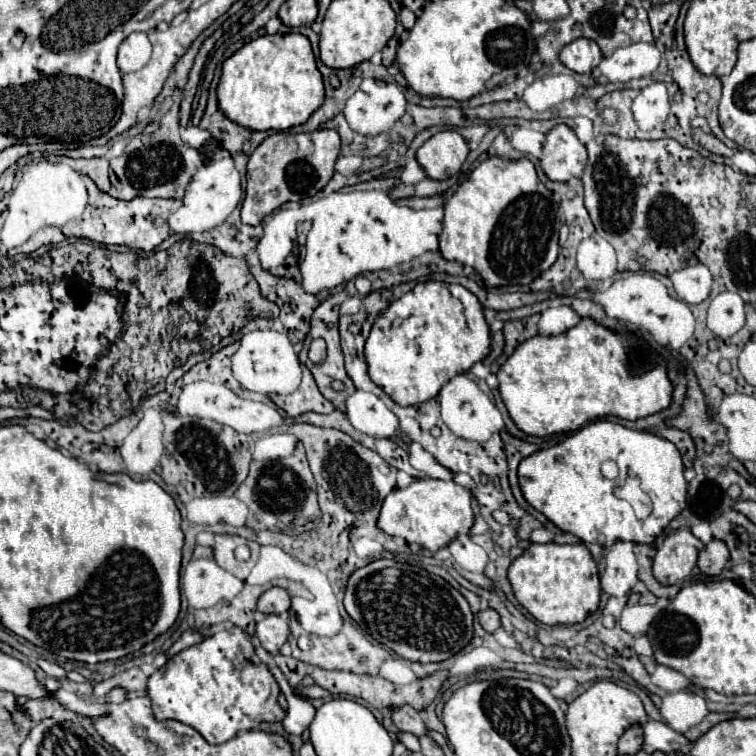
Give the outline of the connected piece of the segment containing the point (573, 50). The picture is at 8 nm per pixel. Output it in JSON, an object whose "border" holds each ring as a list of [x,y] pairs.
{"border":[[[578,38],[560,50],[560,62],[576,74],[592,72],[602,60],[602,52],[594,40]]]}

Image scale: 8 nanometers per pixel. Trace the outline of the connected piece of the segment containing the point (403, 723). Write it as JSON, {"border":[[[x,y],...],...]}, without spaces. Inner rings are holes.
{"border":[[[402,706],[402,708],[394,710],[394,712],[390,712],[390,716],[392,716],[392,722],[396,724],[396,728],[400,732],[410,732],[410,734],[414,734],[418,738],[428,732],[428,728],[426,728],[426,724],[422,720],[422,714],[416,712],[410,706]]]}

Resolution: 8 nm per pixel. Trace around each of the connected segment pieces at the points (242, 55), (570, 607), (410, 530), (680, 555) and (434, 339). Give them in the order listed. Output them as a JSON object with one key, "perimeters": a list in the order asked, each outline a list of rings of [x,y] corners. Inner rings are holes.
{"perimeters":[[[[266,34],[236,54],[224,66],[218,82],[218,108],[248,130],[288,130],[304,124],[322,106],[324,84],[310,42],[302,34]]],[[[530,544],[508,568],[516,600],[542,624],[580,624],[598,610],[600,580],[598,566],[588,548],[578,544]]],[[[434,478],[414,480],[406,488],[394,488],[382,502],[378,516],[378,528],[390,536],[400,536],[406,542],[416,542],[426,550],[438,550],[448,546],[456,536],[468,534],[474,524],[472,494],[456,482],[444,482]]],[[[680,528],[668,534],[654,556],[654,578],[668,586],[686,580],[696,566],[696,556],[704,544],[690,532],[690,528]]],[[[420,282],[402,298],[390,302],[390,306],[376,318],[370,336],[364,344],[364,358],[368,374],[396,404],[412,406],[434,398],[440,388],[456,374],[468,372],[474,362],[484,360],[490,352],[490,328],[482,314],[478,298],[460,284],[446,282]]]]}

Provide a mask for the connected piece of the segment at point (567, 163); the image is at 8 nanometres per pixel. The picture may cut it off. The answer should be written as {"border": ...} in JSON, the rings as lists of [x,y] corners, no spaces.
{"border":[[[558,124],[546,134],[540,166],[552,182],[568,182],[582,176],[586,160],[586,146],[566,124]]]}

